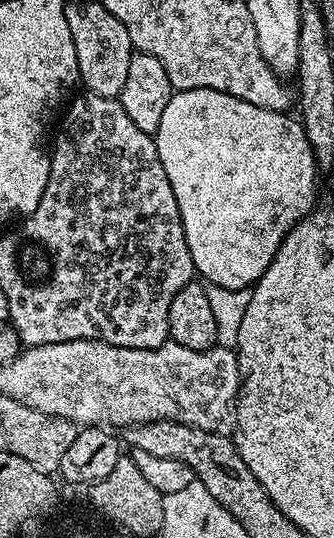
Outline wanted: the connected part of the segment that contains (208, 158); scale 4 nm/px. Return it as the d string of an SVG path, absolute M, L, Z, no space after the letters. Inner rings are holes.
M189 89L175 91L169 105L165 105L165 114L161 116L161 125L157 125L154 141L157 145L157 157L161 157L161 165L165 165L165 177L169 177L169 185L173 185L173 197L177 197L177 209L181 209L181 225L185 229L185 241L189 245L189 257L193 257L196 272L208 284L224 286L225 289L245 290L252 288L255 282L269 269L281 241L293 229L297 221L301 221L310 211L316 210L315 203L315 171L317 164L315 154L305 137L305 129L294 114L273 109L261 109L249 105L249 101L241 101L229 93L221 93L217 89Z

